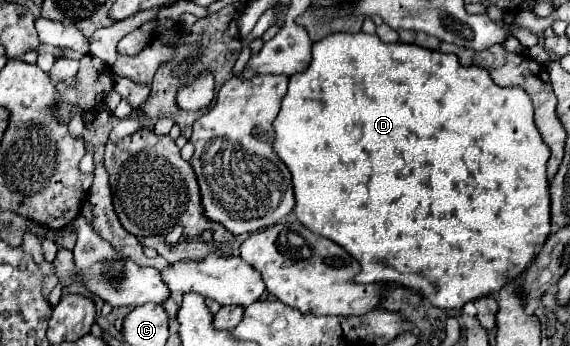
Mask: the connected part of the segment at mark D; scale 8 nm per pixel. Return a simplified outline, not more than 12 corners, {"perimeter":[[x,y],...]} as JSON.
{"perimeter":[[329,34],[275,152],[357,282],[437,308],[551,234],[523,88]]}

